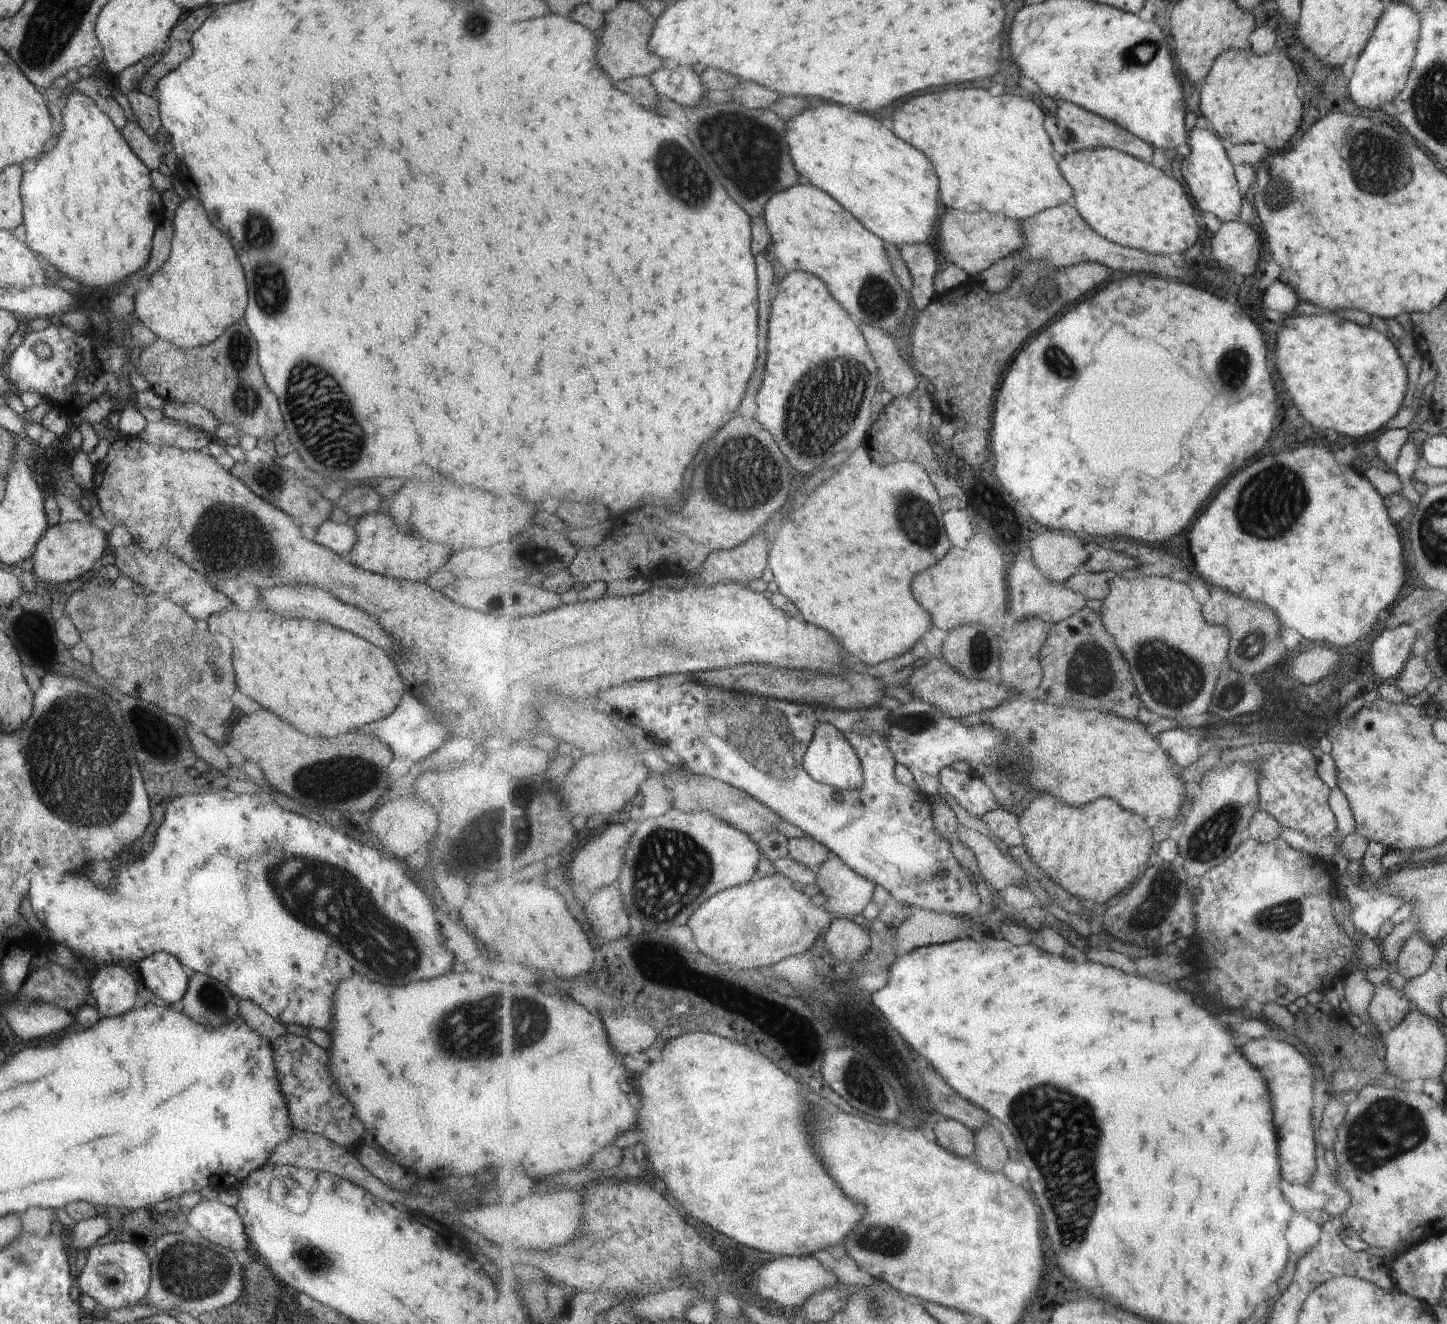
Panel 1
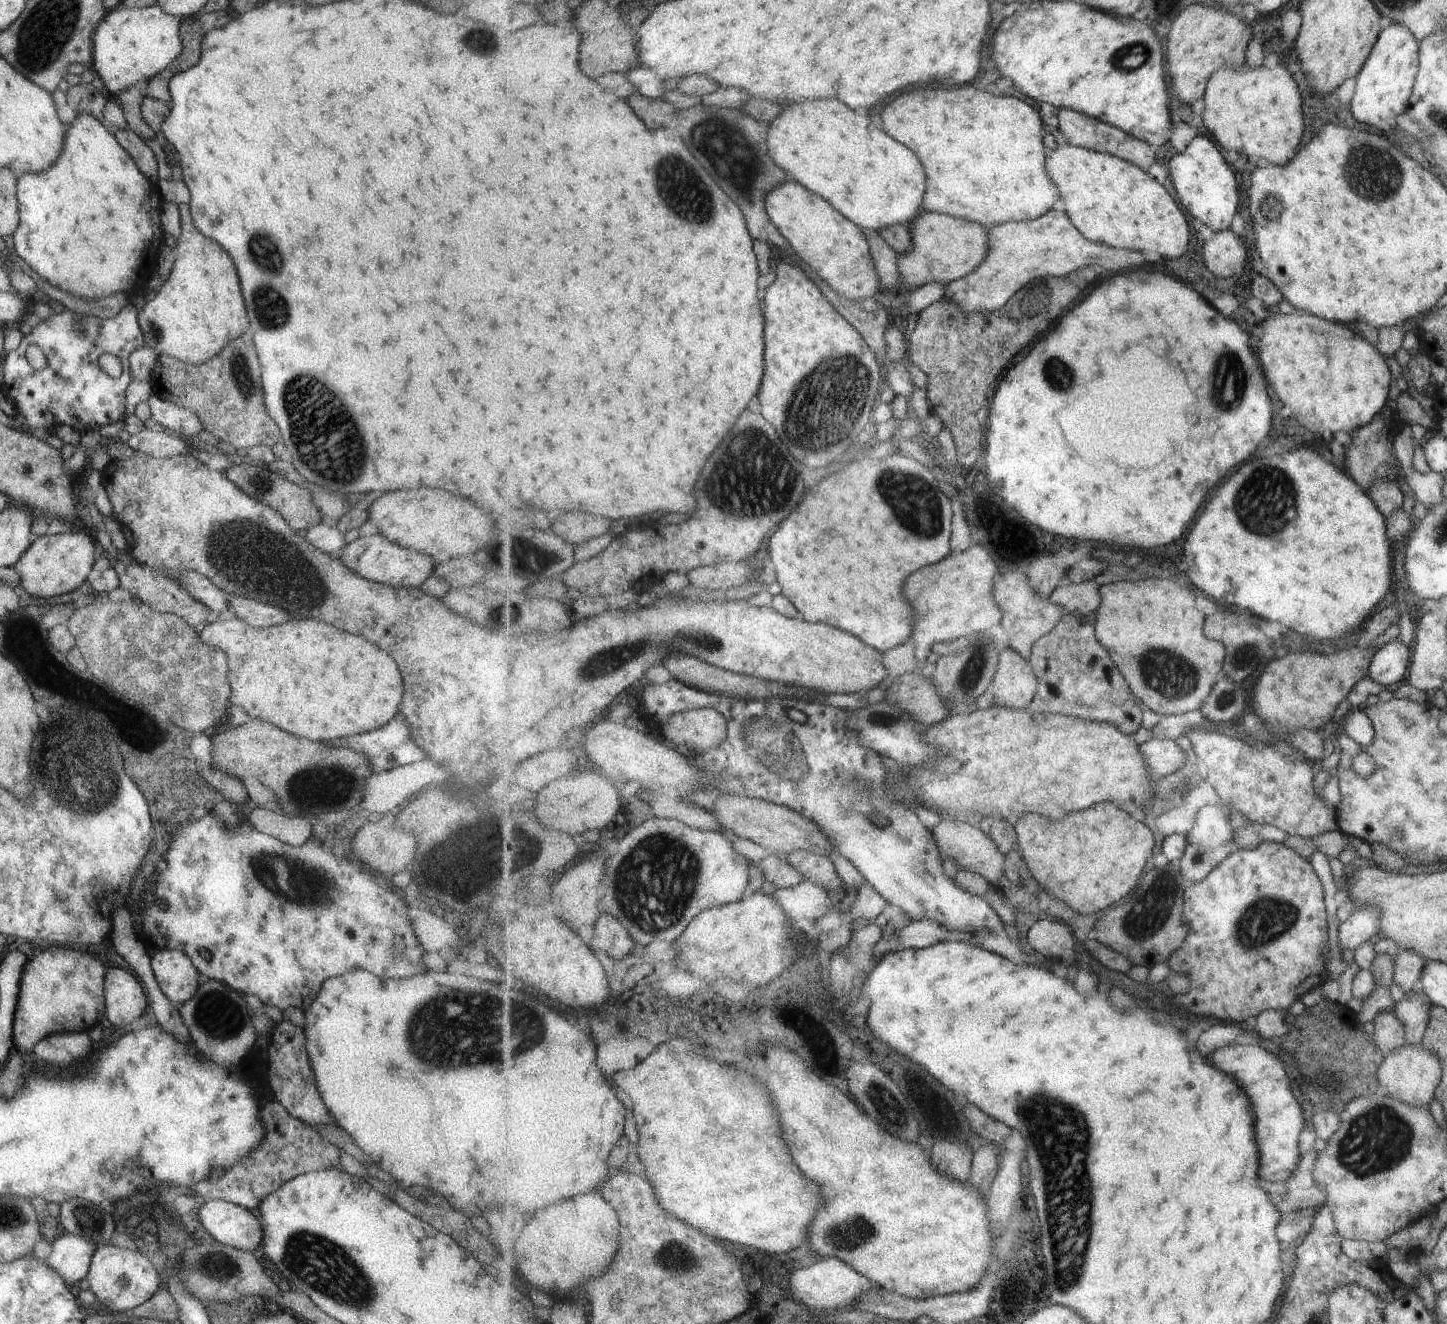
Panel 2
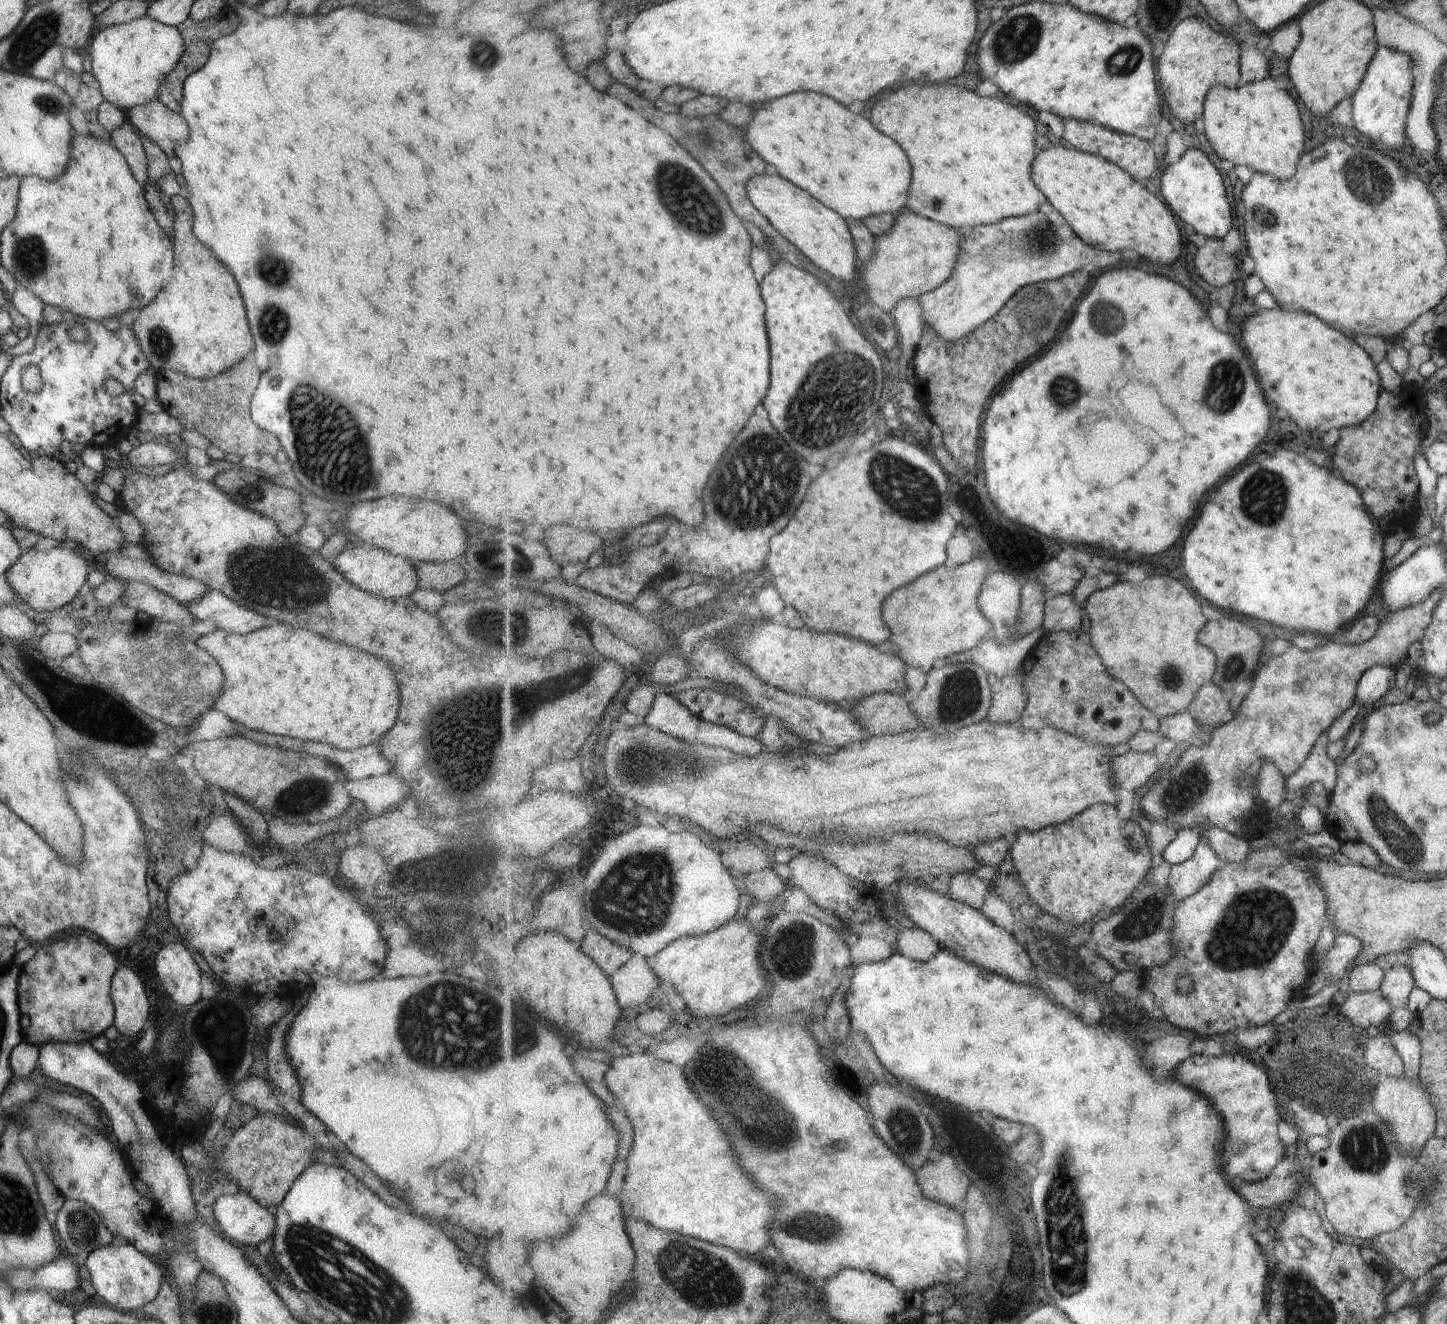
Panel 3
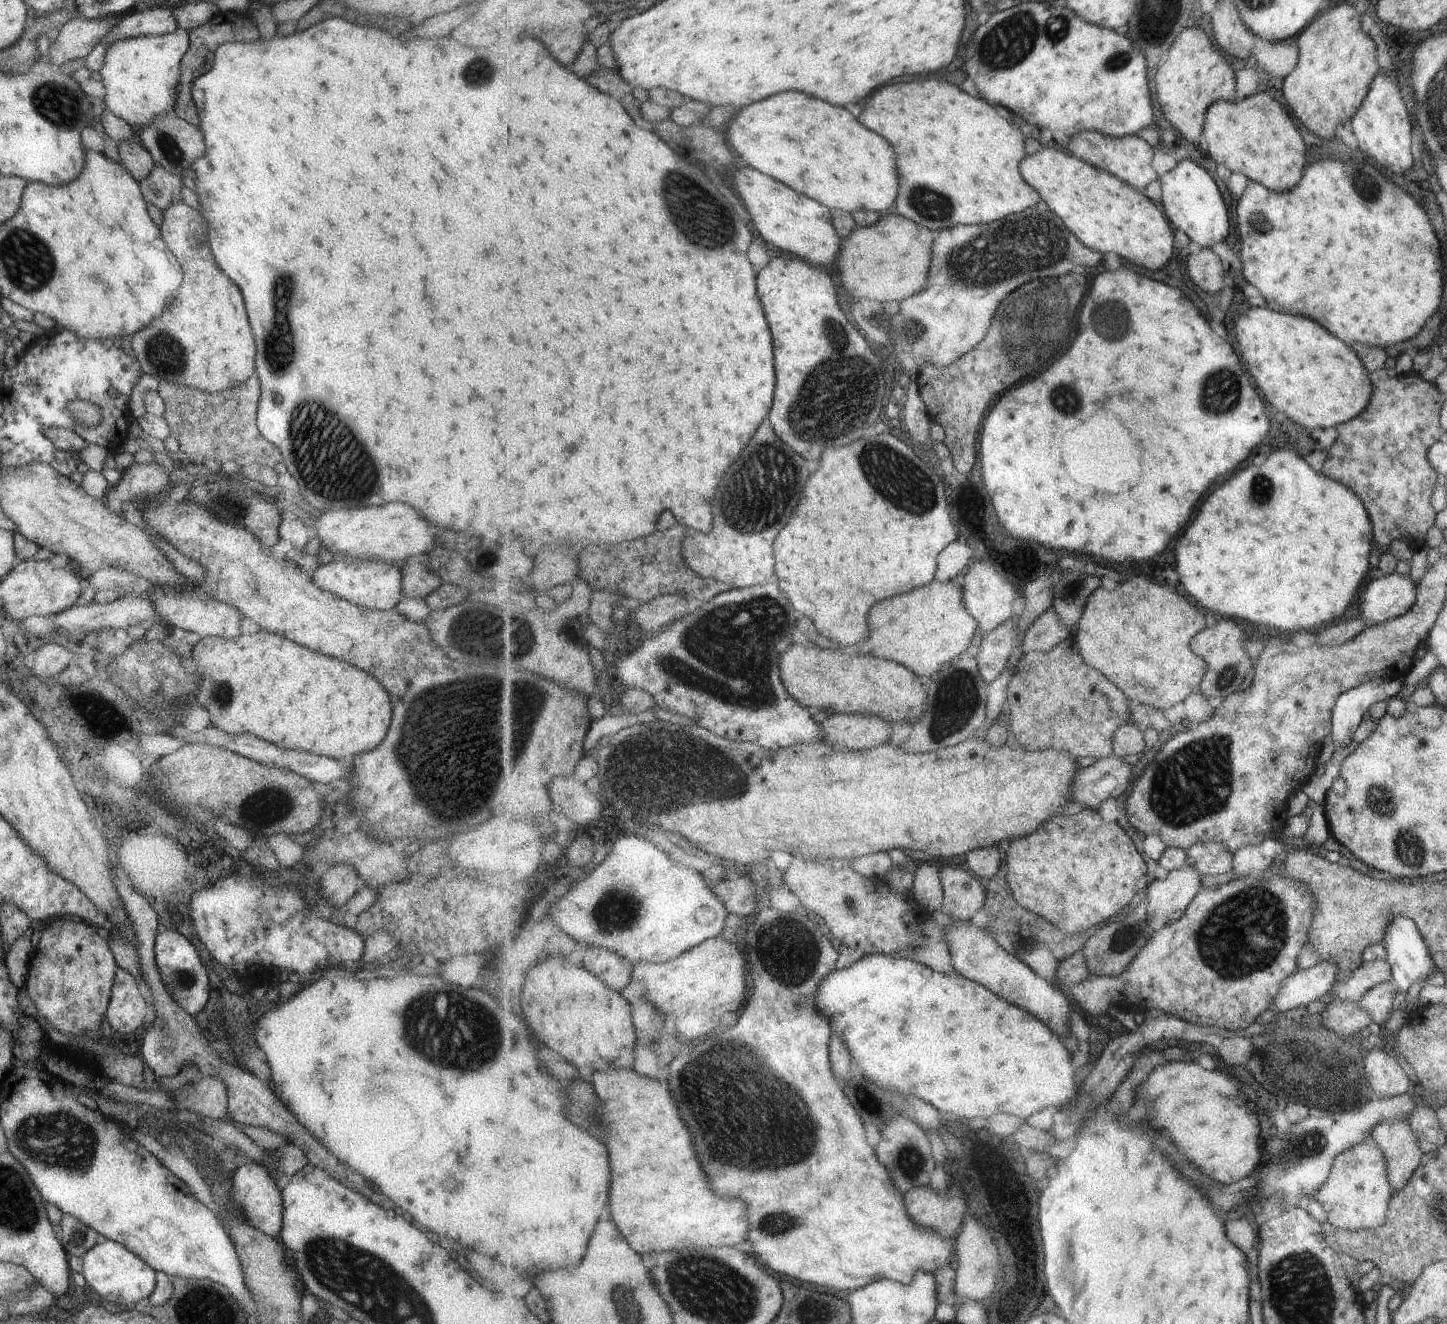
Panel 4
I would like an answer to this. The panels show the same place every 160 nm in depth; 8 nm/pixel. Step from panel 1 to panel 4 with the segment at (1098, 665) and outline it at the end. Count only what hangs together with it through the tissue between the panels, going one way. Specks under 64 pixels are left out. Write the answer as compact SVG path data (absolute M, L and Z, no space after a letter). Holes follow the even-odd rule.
M1073 638L1048 653L1025 653L1007 692L1012 734L1032 753L1055 749L1074 758L1093 756L1098 761L1113 757L1116 730L1130 722L1132 706L1125 693L1088 664Z

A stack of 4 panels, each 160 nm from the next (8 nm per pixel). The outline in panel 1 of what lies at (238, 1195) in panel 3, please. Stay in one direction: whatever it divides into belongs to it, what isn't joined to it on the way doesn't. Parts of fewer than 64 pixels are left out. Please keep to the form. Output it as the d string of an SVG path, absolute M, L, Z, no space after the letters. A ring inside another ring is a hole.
M203 1198L189 1209L187 1222L209 1242L245 1254L248 1237L244 1233L241 1217L233 1207L217 1199Z

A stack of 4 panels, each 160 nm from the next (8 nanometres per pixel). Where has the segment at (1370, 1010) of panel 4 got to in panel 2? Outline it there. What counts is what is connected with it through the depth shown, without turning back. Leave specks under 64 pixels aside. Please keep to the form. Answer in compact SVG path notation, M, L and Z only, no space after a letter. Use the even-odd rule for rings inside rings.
M1399 950L1394 960L1392 980L1402 993L1421 989L1420 974L1427 960L1417 956L1413 950Z

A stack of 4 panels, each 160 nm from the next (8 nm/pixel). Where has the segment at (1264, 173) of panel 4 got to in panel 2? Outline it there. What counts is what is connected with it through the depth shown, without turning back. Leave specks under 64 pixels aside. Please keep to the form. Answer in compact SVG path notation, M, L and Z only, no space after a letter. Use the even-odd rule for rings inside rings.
M1245 64L1243 69L1221 68L1209 80L1204 95L1202 120L1220 146L1247 157L1265 158L1275 166L1287 166L1299 144L1303 132L1299 90L1287 68L1277 66L1273 70Z

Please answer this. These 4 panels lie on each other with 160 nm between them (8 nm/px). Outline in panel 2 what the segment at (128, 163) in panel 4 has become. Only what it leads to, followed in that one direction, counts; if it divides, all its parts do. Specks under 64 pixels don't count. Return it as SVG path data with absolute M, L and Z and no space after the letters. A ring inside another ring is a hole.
M127 128L123 130L116 129L113 132L113 136L115 136L117 144L121 144L127 150L127 154L135 160L137 168L141 170L141 174L155 187L158 181L157 162L153 152L145 144L145 141L139 138L133 130L128 130Z

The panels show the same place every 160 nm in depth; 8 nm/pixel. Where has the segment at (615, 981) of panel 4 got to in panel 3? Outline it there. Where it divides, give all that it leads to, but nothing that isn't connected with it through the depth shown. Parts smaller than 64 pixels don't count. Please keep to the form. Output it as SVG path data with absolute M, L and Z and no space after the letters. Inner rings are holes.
M590 929L580 945L584 953L593 956L593 960L597 960L601 968L605 968L605 974L609 978L634 955L628 948L609 940L593 929Z

